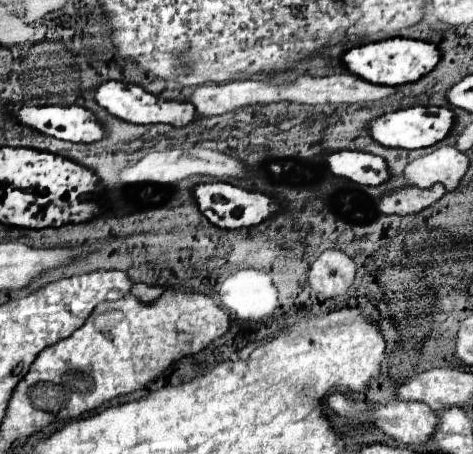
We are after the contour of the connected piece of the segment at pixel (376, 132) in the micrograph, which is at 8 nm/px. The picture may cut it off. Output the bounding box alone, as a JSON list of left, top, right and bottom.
[369,106,455,150]

